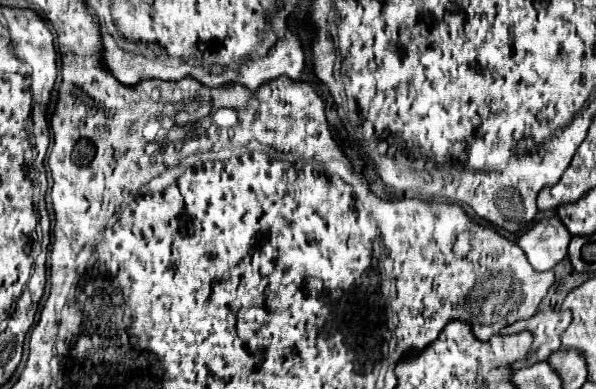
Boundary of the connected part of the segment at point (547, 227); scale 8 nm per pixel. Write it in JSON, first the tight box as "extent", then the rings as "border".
{"extent":[516,216,572,272],"border":[[[552,216],[550,220],[540,220],[538,224],[534,224],[528,232],[516,238],[516,244],[526,254],[532,268],[536,272],[544,272],[552,270],[558,262],[566,258],[566,246],[570,238],[572,236],[566,234],[562,222]]]}

